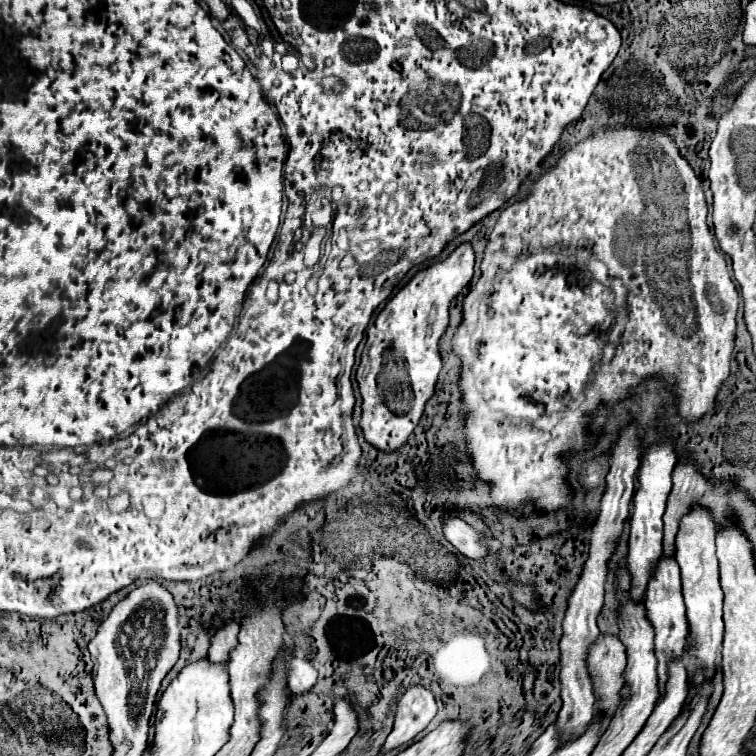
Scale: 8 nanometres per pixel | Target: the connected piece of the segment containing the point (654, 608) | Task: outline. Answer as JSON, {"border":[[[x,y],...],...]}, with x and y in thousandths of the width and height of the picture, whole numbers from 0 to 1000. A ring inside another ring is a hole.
{"border":[[[873,738],[873,751],[868,751],[868,759],[862,770],[857,772],[854,783],[854,810],[857,820],[865,831],[865,862],[870,870],[870,910],[873,921],[868,931],[878,923],[878,910],[884,902],[884,878],[889,873],[897,873],[905,865],[907,841],[910,841],[910,820],[907,820],[907,802],[902,794],[902,778],[899,778],[899,751],[892,738]]]}

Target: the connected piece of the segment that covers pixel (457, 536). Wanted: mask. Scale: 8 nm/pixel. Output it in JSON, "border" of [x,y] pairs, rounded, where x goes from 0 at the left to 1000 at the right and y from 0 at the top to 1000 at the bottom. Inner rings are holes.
{"border":[[[585,683],[585,701],[587,701],[590,714],[608,733],[614,733],[619,738],[638,738],[638,735],[643,735],[643,728],[635,720],[635,709],[619,693],[614,693],[608,685],[603,685],[603,683]]]}

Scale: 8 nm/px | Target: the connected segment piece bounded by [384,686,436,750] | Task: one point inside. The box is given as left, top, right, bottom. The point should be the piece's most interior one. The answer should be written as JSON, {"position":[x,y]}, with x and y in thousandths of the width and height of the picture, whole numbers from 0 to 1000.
{"position":[550,935]}

